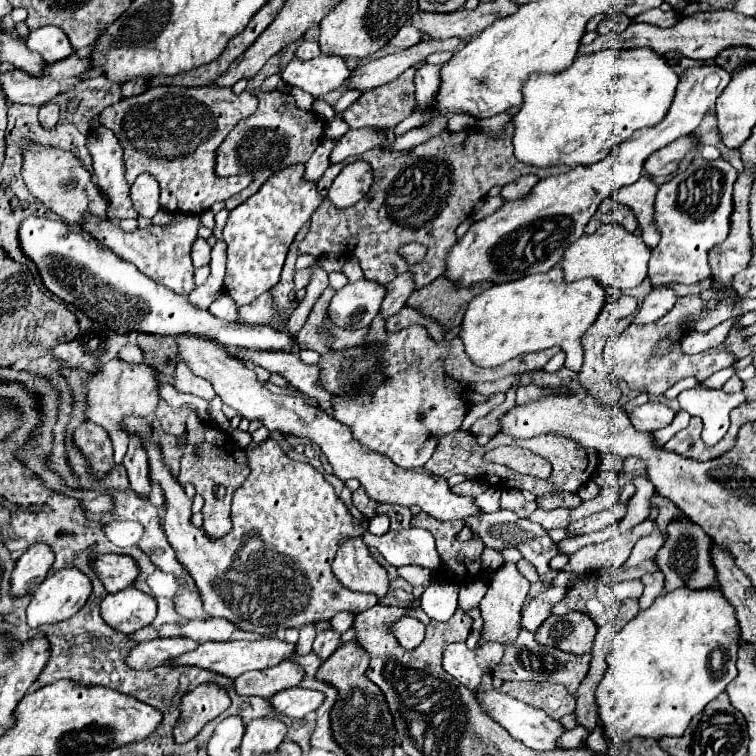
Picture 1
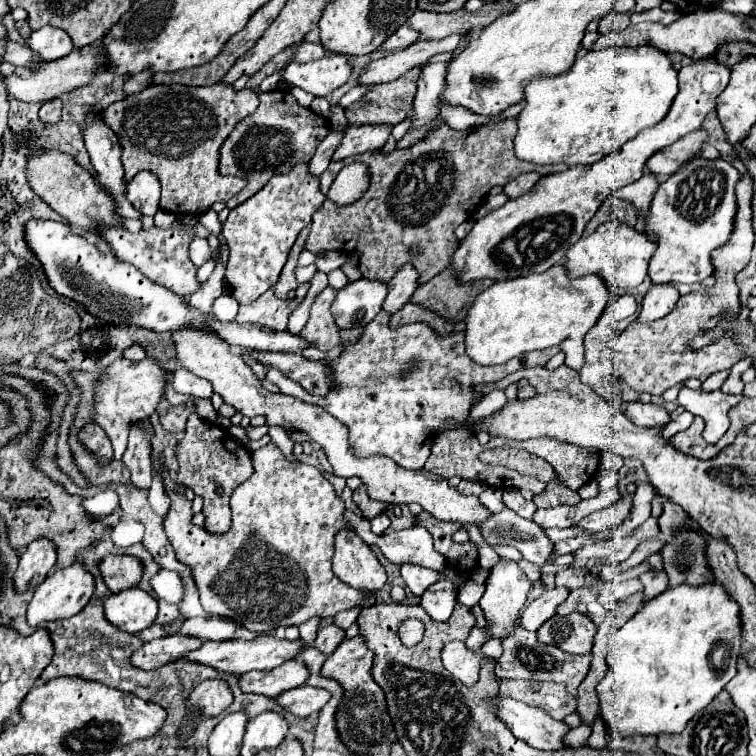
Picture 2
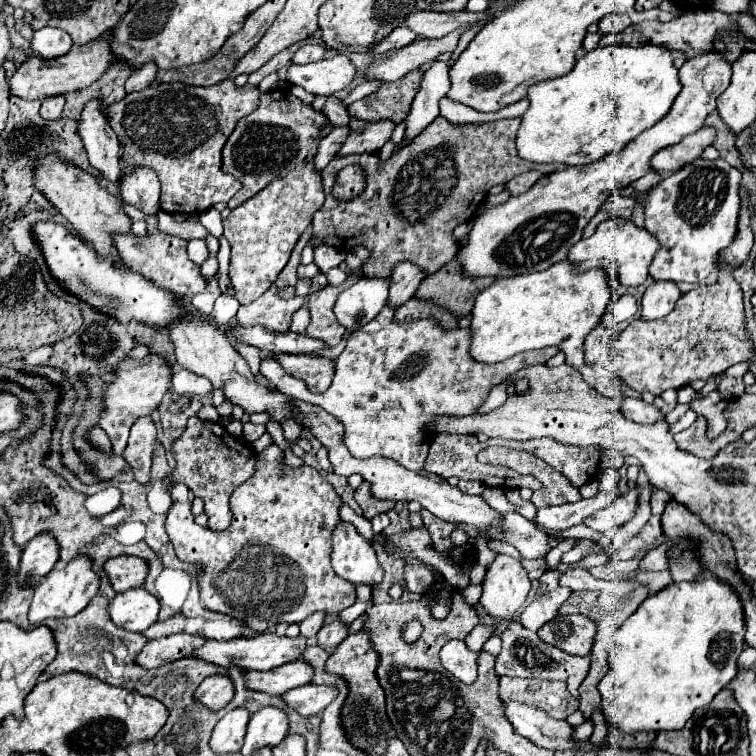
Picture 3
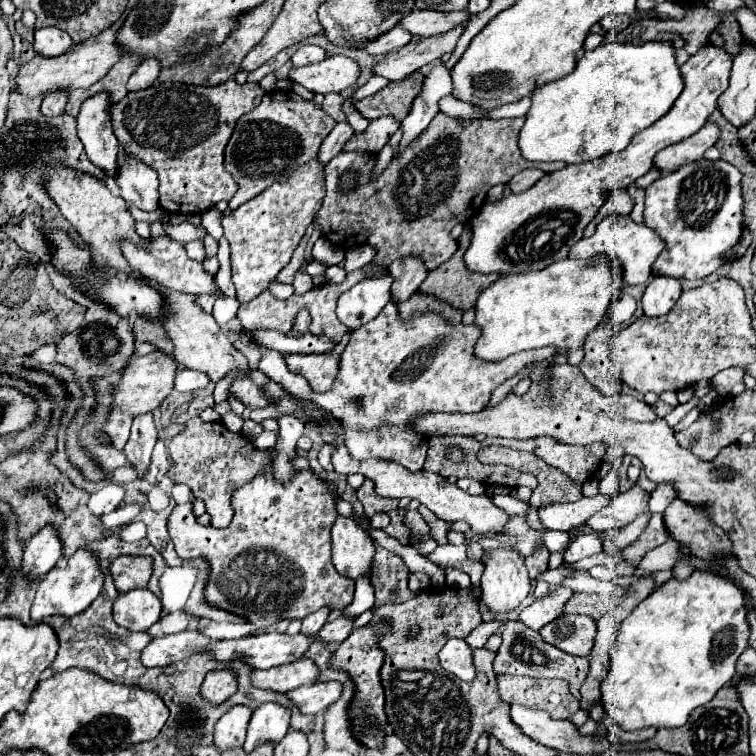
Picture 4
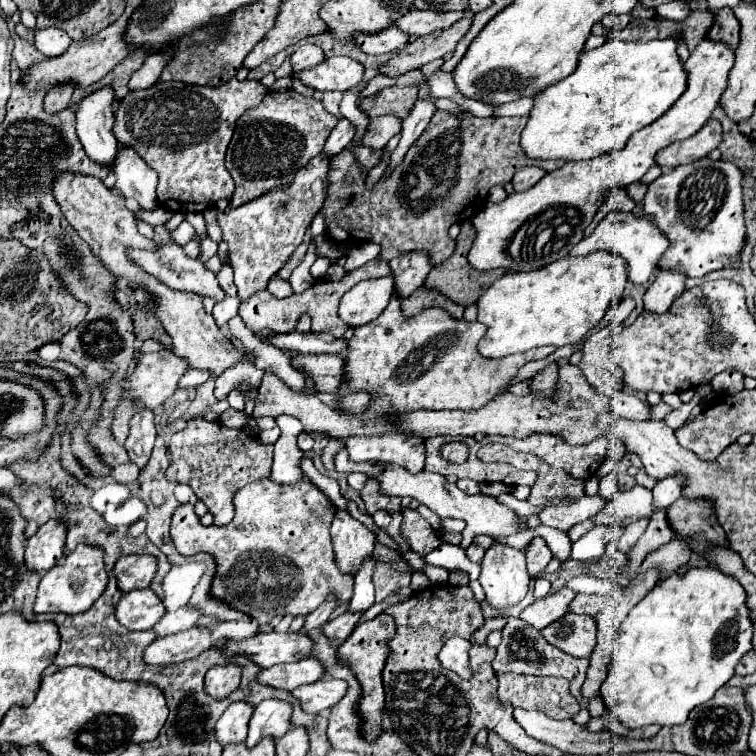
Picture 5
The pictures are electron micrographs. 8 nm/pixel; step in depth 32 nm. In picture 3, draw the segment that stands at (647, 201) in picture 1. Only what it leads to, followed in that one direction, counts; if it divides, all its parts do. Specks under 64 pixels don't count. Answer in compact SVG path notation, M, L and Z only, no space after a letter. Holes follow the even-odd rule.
M650 170L646 176L642 176L640 180L636 180L636 184L632 184L632 188L636 190L636 192L648 192L656 182L660 180L660 174L656 172L656 170Z

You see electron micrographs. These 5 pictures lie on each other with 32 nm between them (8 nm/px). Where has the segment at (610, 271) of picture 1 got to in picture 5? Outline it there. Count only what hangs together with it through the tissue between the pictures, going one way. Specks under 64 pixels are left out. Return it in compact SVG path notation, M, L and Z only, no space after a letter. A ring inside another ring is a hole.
M610 212L608 216L604 216L604 220L596 226L596 230L588 238L580 240L572 248L570 256L586 256L594 250L610 250L616 256L624 258L628 262L628 280L634 284L642 284L642 282L648 282L652 272L658 270L660 258L668 250L668 236L664 232L660 232L658 224L652 218L648 218L646 214L636 218L632 212L628 212L628 214Z

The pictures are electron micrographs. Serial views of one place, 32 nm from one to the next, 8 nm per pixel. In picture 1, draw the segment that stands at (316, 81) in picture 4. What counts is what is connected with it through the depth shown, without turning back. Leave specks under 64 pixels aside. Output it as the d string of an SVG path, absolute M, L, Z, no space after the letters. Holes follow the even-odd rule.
M322 54L306 62L292 58L280 76L288 86L298 86L314 98L320 98L340 88L350 78L350 68L340 56Z

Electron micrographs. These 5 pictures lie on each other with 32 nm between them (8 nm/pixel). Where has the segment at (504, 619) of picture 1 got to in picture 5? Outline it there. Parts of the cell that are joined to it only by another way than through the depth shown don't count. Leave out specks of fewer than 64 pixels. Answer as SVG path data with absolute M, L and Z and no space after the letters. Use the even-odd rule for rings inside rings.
M494 542L482 560L480 584L486 592L486 600L496 608L508 608L518 604L530 584L526 570L524 550L512 548L502 542Z

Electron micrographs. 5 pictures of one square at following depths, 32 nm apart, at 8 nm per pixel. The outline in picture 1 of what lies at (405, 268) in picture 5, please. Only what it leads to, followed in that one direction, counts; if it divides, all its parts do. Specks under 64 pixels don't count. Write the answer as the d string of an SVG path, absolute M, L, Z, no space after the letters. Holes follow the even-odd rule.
M402 272L402 274L398 274L398 276L386 286L386 298L382 300L380 314L384 314L386 318L390 318L392 314L400 312L400 308L404 308L404 304L406 304L406 300L410 298L412 292L414 292L414 276L412 276L412 272Z

